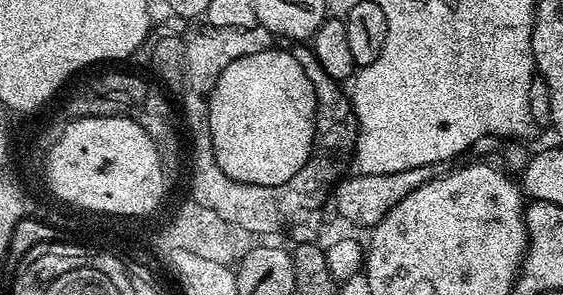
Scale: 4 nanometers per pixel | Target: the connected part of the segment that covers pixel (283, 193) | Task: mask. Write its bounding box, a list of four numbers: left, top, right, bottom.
[232,62,360,232]

